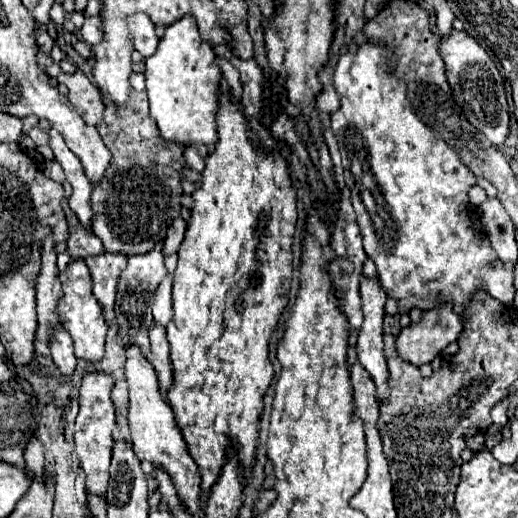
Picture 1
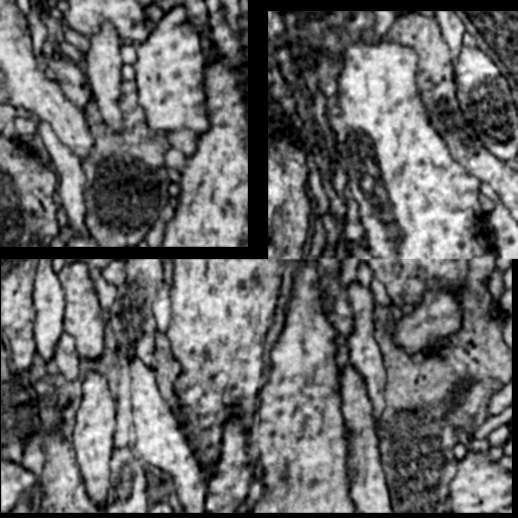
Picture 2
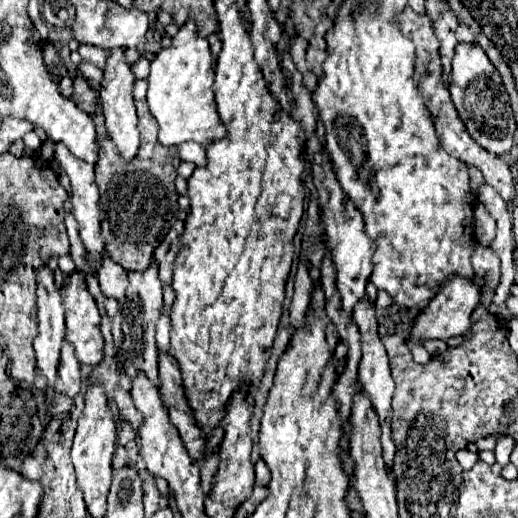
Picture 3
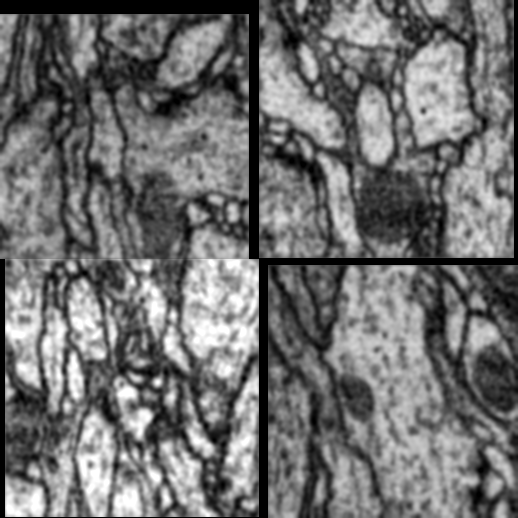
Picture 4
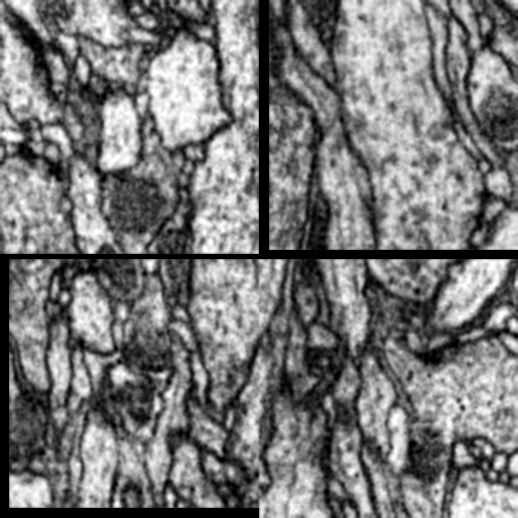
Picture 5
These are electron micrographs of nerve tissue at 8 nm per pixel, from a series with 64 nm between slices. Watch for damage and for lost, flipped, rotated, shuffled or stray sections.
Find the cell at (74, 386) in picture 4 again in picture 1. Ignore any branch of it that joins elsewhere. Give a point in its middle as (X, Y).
(61, 344)

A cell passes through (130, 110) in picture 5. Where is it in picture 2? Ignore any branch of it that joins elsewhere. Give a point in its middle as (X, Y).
(104, 60)

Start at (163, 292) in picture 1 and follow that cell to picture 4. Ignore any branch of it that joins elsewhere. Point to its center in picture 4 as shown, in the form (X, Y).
(173, 352)

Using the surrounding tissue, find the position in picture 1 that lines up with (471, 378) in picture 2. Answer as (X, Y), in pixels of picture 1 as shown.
(477, 383)

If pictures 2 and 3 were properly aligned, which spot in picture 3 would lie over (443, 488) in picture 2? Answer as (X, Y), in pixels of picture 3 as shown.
(449, 493)

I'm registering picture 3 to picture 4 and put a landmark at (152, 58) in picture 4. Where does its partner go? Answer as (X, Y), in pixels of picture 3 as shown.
(422, 304)

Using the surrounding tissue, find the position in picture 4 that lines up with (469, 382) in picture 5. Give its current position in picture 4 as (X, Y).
(200, 137)

